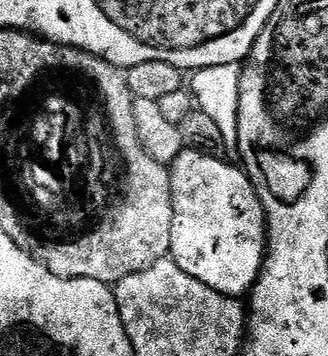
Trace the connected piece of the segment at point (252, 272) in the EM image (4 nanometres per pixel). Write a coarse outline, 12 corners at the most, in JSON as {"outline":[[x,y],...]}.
{"outline":[[185,150],[172,165],[170,258],[244,298],[266,251],[243,167]]}

